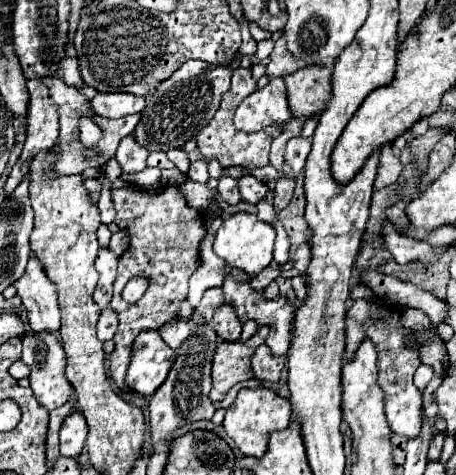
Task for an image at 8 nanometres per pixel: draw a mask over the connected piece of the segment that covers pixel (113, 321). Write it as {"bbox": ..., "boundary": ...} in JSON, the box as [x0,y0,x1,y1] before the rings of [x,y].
{"bbox":[97,306,117,340],"boundary":[[[109,306],[105,310],[101,310],[101,316],[99,316],[99,322],[97,322],[97,336],[99,340],[111,340],[113,334],[117,330],[117,314],[115,310]]]}

